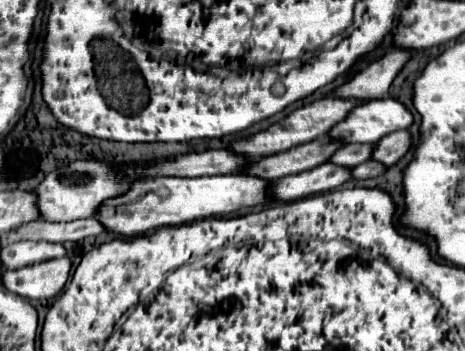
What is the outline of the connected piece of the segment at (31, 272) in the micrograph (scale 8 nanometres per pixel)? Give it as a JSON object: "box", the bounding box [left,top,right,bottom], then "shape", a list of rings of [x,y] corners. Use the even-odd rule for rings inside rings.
{"box":[2,258,70,300],"shape":[[[56,258],[38,264],[30,264],[18,270],[8,270],[2,274],[2,284],[24,298],[48,300],[60,294],[70,276],[70,260]]]}

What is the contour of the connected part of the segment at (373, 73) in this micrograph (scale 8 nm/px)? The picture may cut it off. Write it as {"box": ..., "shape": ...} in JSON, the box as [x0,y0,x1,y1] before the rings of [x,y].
{"box":[336,48,412,100],"shape":[[[396,48],[384,54],[380,60],[372,62],[366,70],[358,72],[350,82],[340,86],[336,94],[340,98],[360,98],[360,100],[382,98],[384,94],[388,94],[392,80],[404,68],[410,56],[412,56],[412,50],[404,50],[404,48]]]}

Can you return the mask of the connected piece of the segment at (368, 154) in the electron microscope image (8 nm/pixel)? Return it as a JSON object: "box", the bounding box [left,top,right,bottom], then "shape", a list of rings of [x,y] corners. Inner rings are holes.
{"box":[330,144,372,168],"shape":[[[344,144],[344,148],[340,148],[340,152],[336,152],[330,158],[330,162],[354,168],[370,158],[372,158],[372,144]]]}

